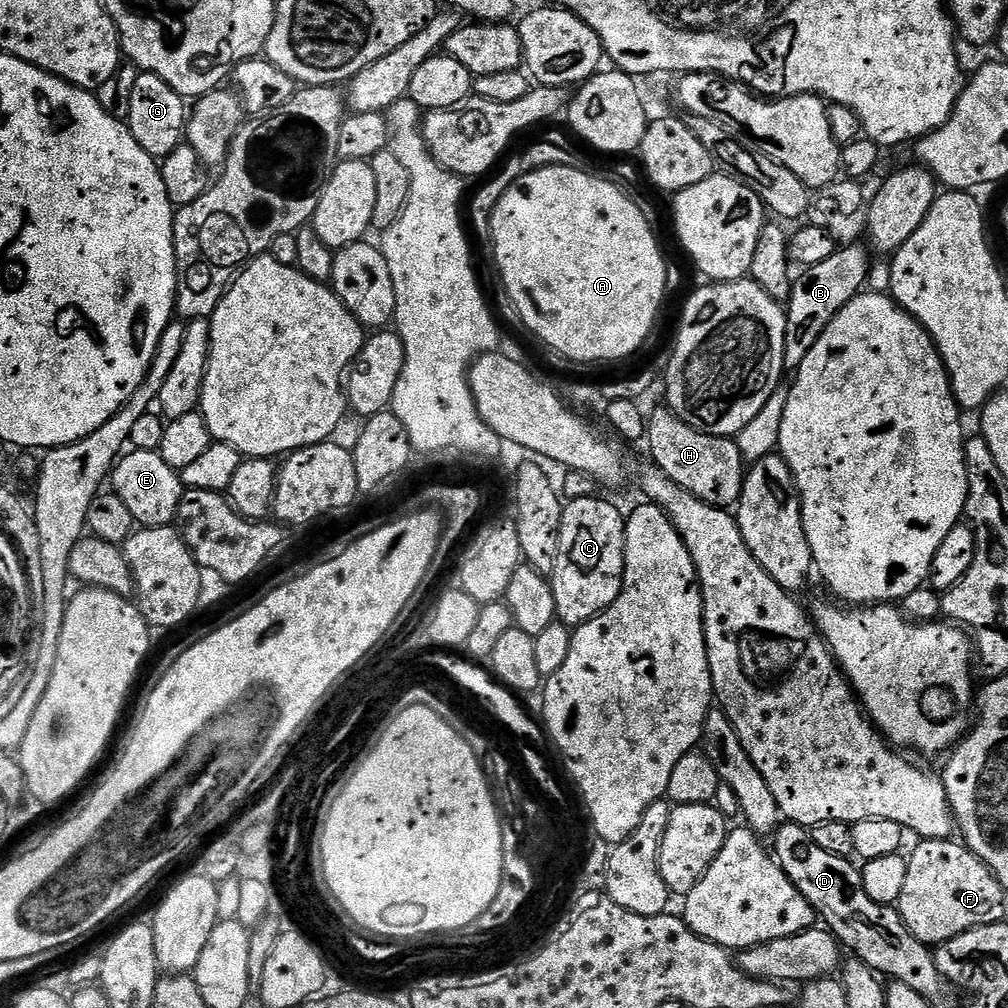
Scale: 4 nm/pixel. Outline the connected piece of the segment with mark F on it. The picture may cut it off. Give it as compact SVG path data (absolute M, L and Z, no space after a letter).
M920 840L912 856L907 857L906 883L898 901L898 911L902 922L922 943L939 946L969 932L971 928L981 928L983 924L999 924L1005 919L1004 896L1006 890L994 878L994 874L977 856L965 848L963 843L951 840Z

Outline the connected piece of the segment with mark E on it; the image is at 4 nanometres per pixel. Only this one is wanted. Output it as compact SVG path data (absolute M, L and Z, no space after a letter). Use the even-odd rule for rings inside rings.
M129 451L121 455L110 473L110 488L130 509L133 521L141 528L169 526L180 515L182 494L186 491L177 469L166 466L159 451Z

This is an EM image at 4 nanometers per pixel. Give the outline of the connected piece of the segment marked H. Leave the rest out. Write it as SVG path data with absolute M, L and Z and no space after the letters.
M661 406L646 424L646 445L651 463L674 478L682 490L702 498L710 506L731 509L739 504L746 475L746 461L735 439L706 434L682 422L666 406Z

